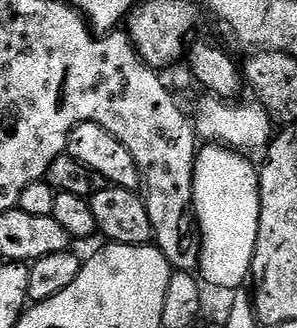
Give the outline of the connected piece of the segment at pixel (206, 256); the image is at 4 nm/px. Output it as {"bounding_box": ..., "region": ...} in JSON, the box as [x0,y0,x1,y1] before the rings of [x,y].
{"bounding_box":[193,145,259,291],"region":[[[203,145],[195,156],[195,180],[193,181],[193,206],[198,234],[201,236],[199,248],[199,271],[204,284],[224,287],[231,291],[243,282],[248,282],[251,262],[257,243],[259,228],[259,172],[256,164],[251,164],[246,154],[222,145]]]}

